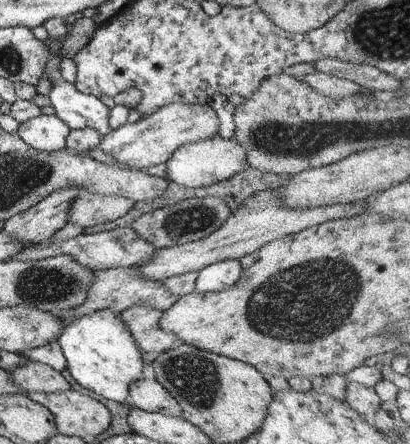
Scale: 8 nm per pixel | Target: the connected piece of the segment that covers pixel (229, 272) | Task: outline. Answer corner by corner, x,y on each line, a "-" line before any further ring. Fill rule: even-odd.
225,259
199,271
195,290
200,293
226,291
241,276
240,259

